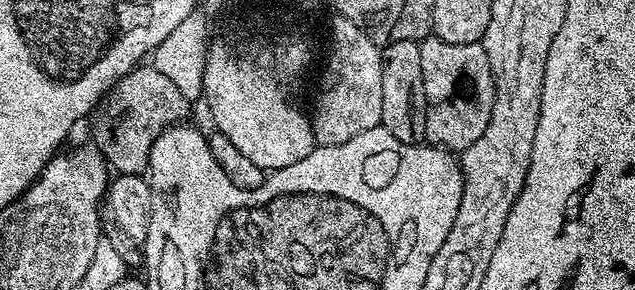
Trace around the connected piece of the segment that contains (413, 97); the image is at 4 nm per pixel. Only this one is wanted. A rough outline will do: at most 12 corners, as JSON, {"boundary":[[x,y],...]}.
{"boundary":[[417,41],[382,46],[381,124],[425,138]]}

